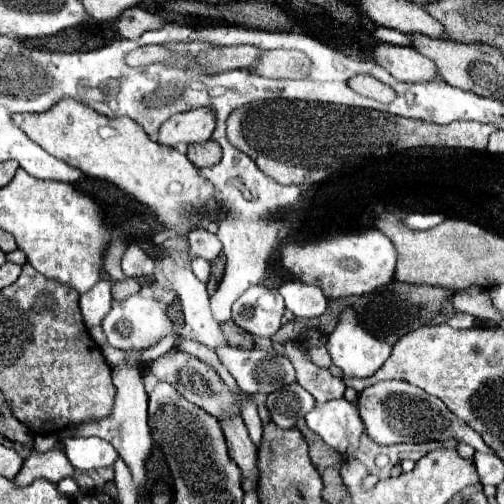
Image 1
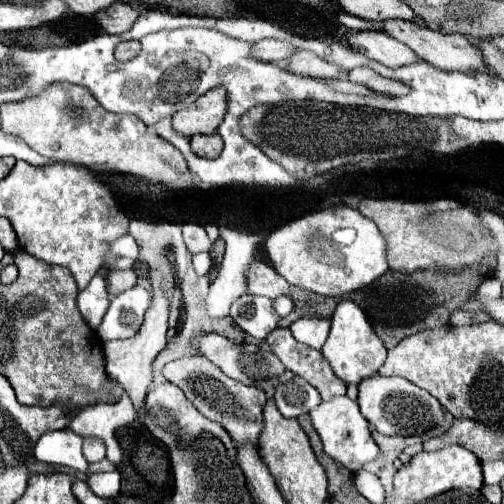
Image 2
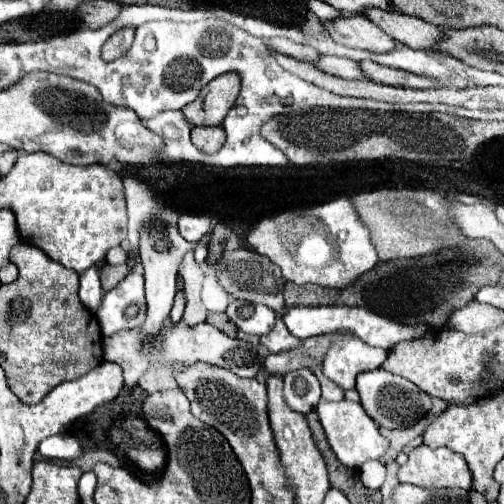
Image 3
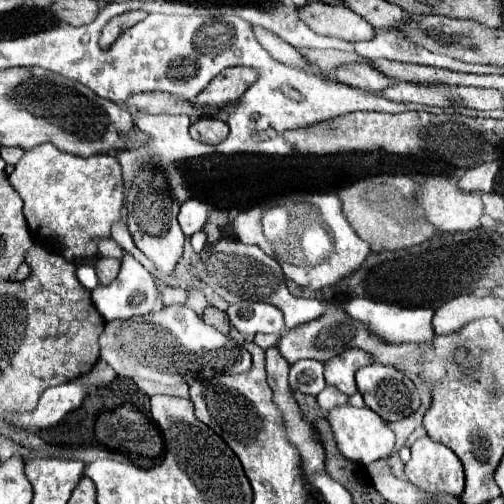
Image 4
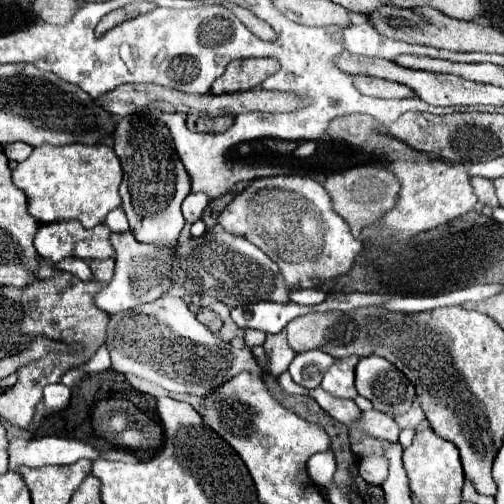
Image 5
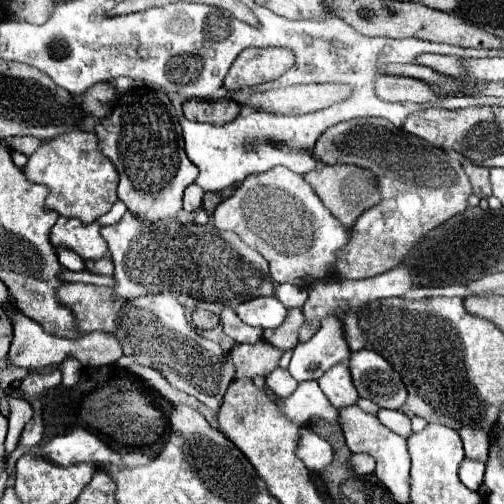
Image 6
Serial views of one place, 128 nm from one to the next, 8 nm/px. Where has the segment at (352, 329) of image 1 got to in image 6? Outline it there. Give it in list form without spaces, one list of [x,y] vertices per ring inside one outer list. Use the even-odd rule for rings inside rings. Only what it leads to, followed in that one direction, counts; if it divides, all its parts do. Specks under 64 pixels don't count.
[[[344,362],[336,364],[328,372],[324,372],[324,376],[320,376],[318,384],[334,408],[352,406],[358,400],[358,392],[352,384],[350,370]]]

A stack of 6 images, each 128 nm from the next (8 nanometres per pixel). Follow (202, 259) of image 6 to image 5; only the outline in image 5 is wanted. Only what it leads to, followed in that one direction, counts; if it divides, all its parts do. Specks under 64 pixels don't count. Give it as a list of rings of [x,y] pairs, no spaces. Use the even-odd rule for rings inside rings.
[[[214,226],[212,232],[204,232],[198,240],[190,238],[186,244],[176,244],[174,248],[156,248],[152,244],[138,242],[130,230],[122,234],[112,232],[110,244],[116,252],[114,278],[102,288],[100,294],[96,294],[96,306],[108,314],[132,310],[138,304],[152,302],[172,284],[182,284],[184,290],[192,294],[198,292],[212,296],[230,308],[260,300],[288,302],[288,286],[284,284],[278,266],[258,246],[250,244],[246,238],[224,232],[220,226]],[[152,272],[160,272],[160,280]]]

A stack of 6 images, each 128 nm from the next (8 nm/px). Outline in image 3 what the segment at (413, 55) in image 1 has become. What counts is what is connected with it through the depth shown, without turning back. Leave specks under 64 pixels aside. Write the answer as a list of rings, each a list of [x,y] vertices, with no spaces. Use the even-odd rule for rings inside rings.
[[[362,14],[340,16],[336,20],[324,22],[322,26],[330,38],[342,46],[362,48],[370,52],[390,52],[394,48],[394,40]]]

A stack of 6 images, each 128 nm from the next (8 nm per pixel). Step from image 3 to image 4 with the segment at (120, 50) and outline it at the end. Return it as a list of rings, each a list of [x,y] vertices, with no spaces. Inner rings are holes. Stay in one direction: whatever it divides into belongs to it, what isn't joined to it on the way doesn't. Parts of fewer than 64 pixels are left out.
[[[130,10],[130,12],[124,12],[124,14],[120,14],[120,16],[114,16],[106,26],[104,26],[104,30],[102,30],[102,34],[100,34],[100,48],[110,48],[112,46],[112,42],[124,32],[124,30],[128,30],[130,26],[134,26],[136,22],[140,22],[140,20],[144,20],[146,18],[146,12],[144,10]]]

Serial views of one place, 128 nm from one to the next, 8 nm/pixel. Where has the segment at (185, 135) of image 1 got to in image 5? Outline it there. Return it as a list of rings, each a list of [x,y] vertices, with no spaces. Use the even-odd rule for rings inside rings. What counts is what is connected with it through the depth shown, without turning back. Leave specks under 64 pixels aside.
[[[248,58],[234,60],[228,64],[226,72],[214,82],[212,94],[228,94],[240,90],[252,90],[260,86],[268,76],[280,70],[280,62],[276,58]]]

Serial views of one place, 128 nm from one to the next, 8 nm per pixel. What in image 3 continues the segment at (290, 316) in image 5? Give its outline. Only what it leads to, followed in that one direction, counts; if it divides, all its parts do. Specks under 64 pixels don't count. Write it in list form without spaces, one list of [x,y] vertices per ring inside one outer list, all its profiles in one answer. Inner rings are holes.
[[[234,300],[226,308],[228,318],[242,330],[244,334],[268,334],[274,328],[276,312],[264,304],[254,304],[248,300]]]

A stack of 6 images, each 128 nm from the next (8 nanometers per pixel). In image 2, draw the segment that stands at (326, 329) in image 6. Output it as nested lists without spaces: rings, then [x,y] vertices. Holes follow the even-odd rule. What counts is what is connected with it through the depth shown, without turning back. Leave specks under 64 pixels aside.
[[[294,376],[292,380],[278,384],[274,400],[278,410],[286,418],[308,414],[312,408],[316,408],[322,402],[320,392],[300,376]]]

